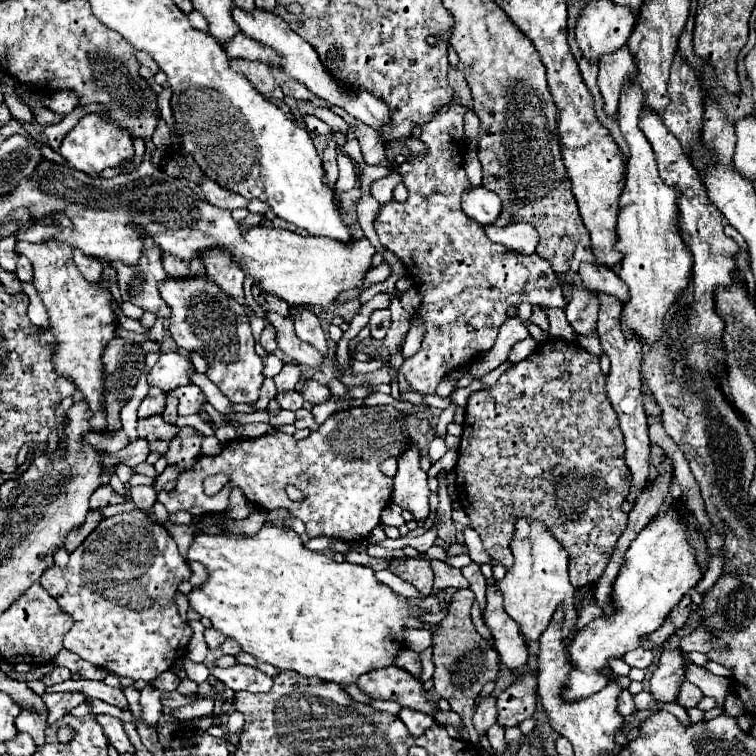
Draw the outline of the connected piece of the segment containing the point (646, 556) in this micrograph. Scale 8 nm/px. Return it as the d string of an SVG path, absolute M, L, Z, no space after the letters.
M666 506L630 544L624 564L612 584L610 600L614 612L594 618L588 626L580 628L568 644L572 670L562 690L564 700L574 702L600 692L608 684L604 672L610 668L610 658L622 658L628 650L642 646L646 634L658 630L680 598L702 578L700 570L696 570L696 560L684 538L684 530L676 510Z

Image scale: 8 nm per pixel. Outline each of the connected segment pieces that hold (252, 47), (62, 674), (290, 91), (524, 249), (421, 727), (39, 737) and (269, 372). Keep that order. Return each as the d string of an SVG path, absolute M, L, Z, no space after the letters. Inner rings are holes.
M236 34L236 38L232 38L232 42L228 42L228 46L224 46L224 50L228 52L230 58L258 60L272 68L280 68L280 60L282 60L282 56L276 50L272 50L270 46L264 46L262 42L256 42L244 34Z
M54 668L50 674L46 674L46 676L42 678L42 682L44 682L46 686L54 686L54 684L66 682L66 680L70 680L70 678L72 678L72 672L70 672L68 668Z
M291 80L282 85L282 91L286 97L292 97L296 100L309 100L318 107L325 107L326 101L309 91L303 84Z
M508 224L504 228L486 226L486 236L492 242L502 244L506 248L512 248L520 254L532 254L536 250L536 244L538 244L538 234L528 224Z
M402 708L398 716L400 716L400 720L406 724L408 732L410 732L414 738L422 736L422 734L424 734L428 728L436 726L434 716L424 714L424 712L414 712L414 710L406 710L406 708Z
M26 710L20 712L20 718L16 718L18 732L30 734L36 746L44 746L44 730L46 730L46 714L26 714Z
M268 354L264 358L264 376L266 378L274 378L282 370L282 366L284 366L282 360L278 360L274 354Z

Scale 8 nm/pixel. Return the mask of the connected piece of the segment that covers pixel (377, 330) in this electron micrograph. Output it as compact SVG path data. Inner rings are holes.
M376 310L370 316L370 336L382 340L390 326L390 310Z

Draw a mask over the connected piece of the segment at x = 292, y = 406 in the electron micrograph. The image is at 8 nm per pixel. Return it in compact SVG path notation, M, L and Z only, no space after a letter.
M292 390L292 392L280 392L276 396L276 400L278 400L278 404L284 410L292 410L292 412L296 412L296 410L300 410L304 406L304 398L296 390Z

